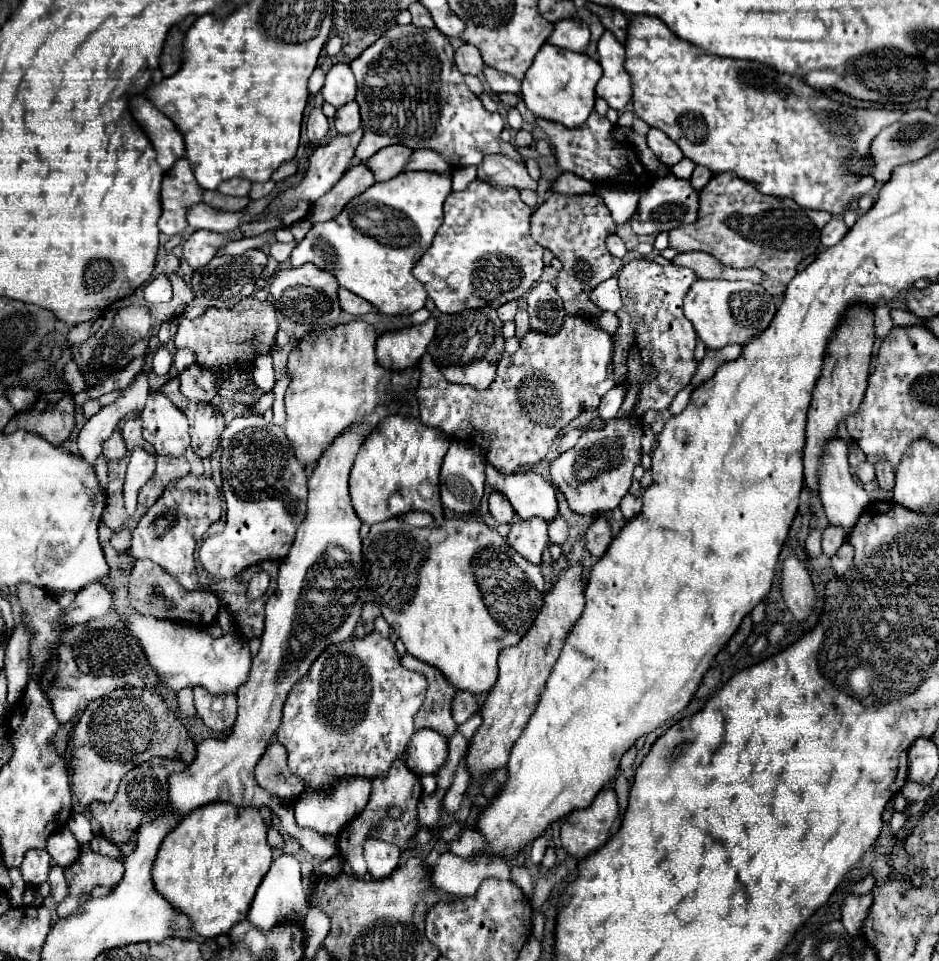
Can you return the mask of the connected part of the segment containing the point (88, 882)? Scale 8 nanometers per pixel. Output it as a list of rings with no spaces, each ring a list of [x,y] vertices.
[[[88,845],[82,846],[75,865],[65,869],[69,895],[57,905],[57,915],[67,917],[71,911],[75,911],[75,907],[79,907],[79,905],[71,905],[73,903],[71,899],[83,903],[91,895],[91,889],[95,887],[115,889],[121,877],[123,877],[123,861],[103,855],[93,855]]]

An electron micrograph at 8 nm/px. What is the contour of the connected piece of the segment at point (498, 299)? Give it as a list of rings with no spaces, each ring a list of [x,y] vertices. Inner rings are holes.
[[[475,179],[467,189],[463,189],[463,191],[453,191],[453,193],[447,197],[447,201],[445,201],[445,221],[443,221],[443,225],[439,227],[439,231],[437,231],[437,235],[435,235],[431,247],[425,251],[425,255],[423,255],[423,257],[417,261],[417,265],[413,267],[415,279],[423,283],[423,287],[427,289],[429,297],[435,301],[435,307],[437,307],[441,313],[459,313],[459,311],[463,311],[463,309],[477,309],[477,307],[481,307],[481,305],[489,305],[489,307],[497,309],[501,303],[507,303],[507,301],[511,301],[511,299],[519,299],[521,295],[525,295],[525,293],[535,285],[535,281],[541,277],[545,265],[543,265],[543,259],[541,259],[541,257],[543,257],[543,247],[533,241],[531,231],[529,231],[529,229],[531,229],[531,221],[529,221],[529,219],[531,219],[531,213],[533,213],[533,211],[521,201],[517,189],[499,189],[499,187],[489,185],[487,181],[481,181],[481,179]]]

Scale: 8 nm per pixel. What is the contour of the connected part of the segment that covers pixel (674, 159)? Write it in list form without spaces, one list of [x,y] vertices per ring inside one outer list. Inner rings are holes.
[[[651,129],[647,133],[647,145],[649,149],[657,155],[657,159],[667,165],[673,167],[683,159],[683,151],[677,147],[675,141],[671,141],[661,129]]]

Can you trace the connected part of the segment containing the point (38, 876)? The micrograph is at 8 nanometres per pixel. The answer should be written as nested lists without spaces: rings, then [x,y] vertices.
[[[31,849],[21,863],[21,875],[25,883],[37,889],[41,883],[47,881],[47,873],[51,869],[51,857],[45,849]]]

